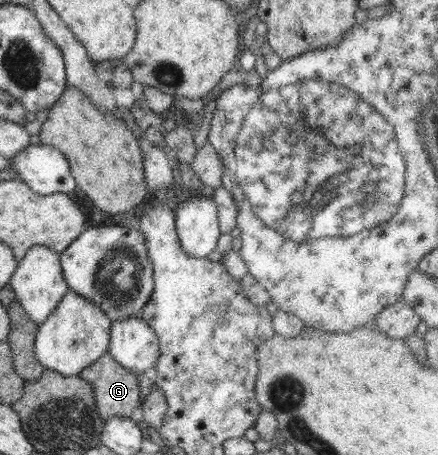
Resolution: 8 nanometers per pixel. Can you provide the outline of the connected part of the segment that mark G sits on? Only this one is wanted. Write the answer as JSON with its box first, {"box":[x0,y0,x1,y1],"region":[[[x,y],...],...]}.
{"box":[78,353,141,421],"region":[[[104,353],[78,375],[93,388],[96,410],[105,421],[111,416],[129,416],[141,403],[139,375]]]}

